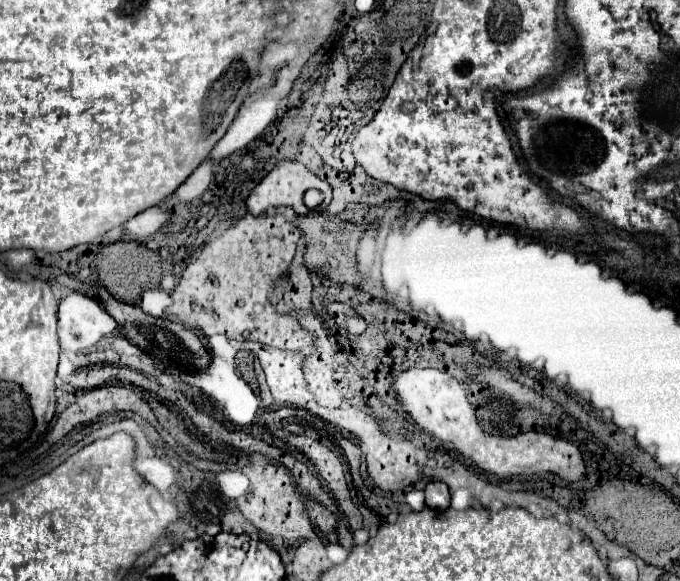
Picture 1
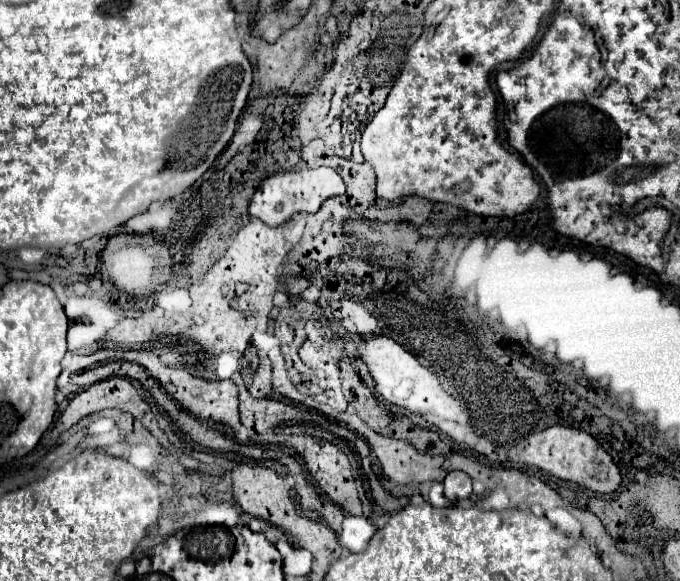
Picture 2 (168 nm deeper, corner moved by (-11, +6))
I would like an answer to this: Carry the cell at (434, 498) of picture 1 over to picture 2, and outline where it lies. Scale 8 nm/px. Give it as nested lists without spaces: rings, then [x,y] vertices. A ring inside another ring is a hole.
[[[449,472],[443,484],[445,484],[445,496],[451,502],[467,500],[471,496],[471,492],[473,492],[471,478],[465,472]]]

